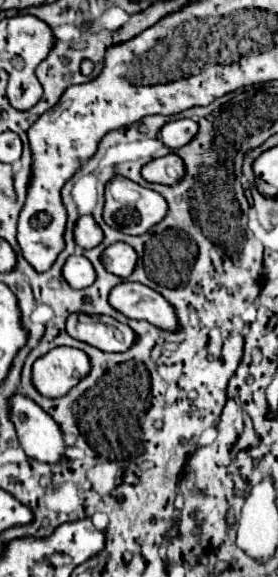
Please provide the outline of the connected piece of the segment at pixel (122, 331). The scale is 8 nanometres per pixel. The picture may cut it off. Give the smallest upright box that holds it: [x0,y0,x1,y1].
[67,313,135,353]

